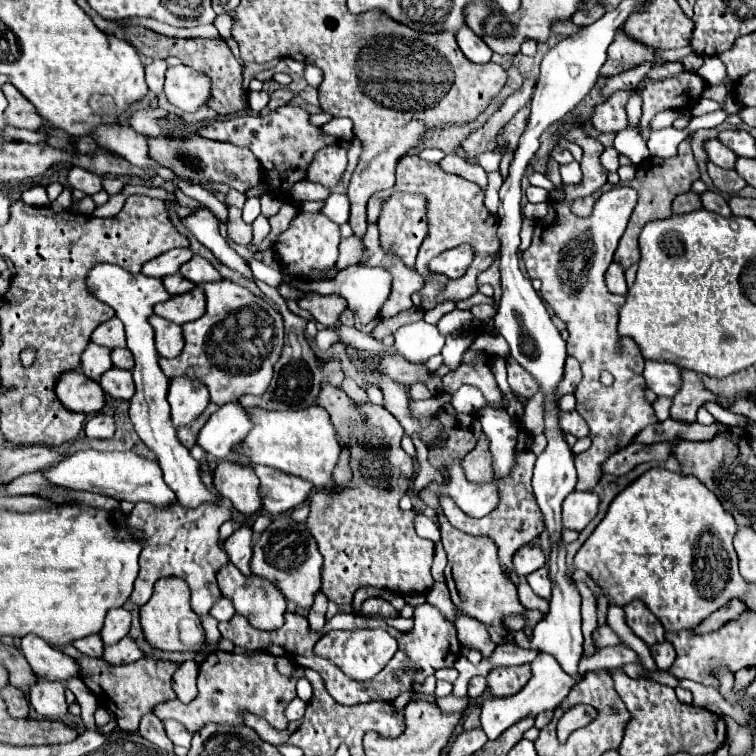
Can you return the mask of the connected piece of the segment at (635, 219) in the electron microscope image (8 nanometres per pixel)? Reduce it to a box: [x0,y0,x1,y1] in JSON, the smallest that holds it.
[615,140,699,268]

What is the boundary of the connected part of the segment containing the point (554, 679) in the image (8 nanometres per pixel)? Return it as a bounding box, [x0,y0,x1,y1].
[481,652,577,740]

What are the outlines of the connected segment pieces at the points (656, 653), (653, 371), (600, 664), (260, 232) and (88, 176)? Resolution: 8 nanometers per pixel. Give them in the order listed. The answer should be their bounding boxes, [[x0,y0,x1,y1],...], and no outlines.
[[651,640,675,670],[643,360,681,396],[581,646,641,674],[253,216,271,246],[67,166,101,196]]

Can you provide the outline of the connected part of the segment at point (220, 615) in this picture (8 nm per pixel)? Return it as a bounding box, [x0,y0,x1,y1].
[211,596,235,622]

